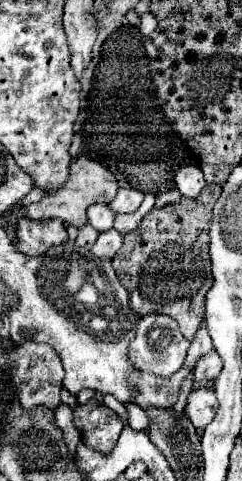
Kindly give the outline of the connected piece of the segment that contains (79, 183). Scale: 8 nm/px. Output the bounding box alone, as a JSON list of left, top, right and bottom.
[24,157,116,227]

